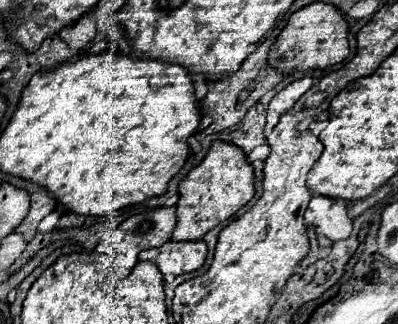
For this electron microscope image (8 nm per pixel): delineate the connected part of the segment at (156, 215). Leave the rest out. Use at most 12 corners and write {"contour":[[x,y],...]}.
{"contour":[[176,209],[138,213],[102,251],[126,277],[138,253],[172,239]]}

